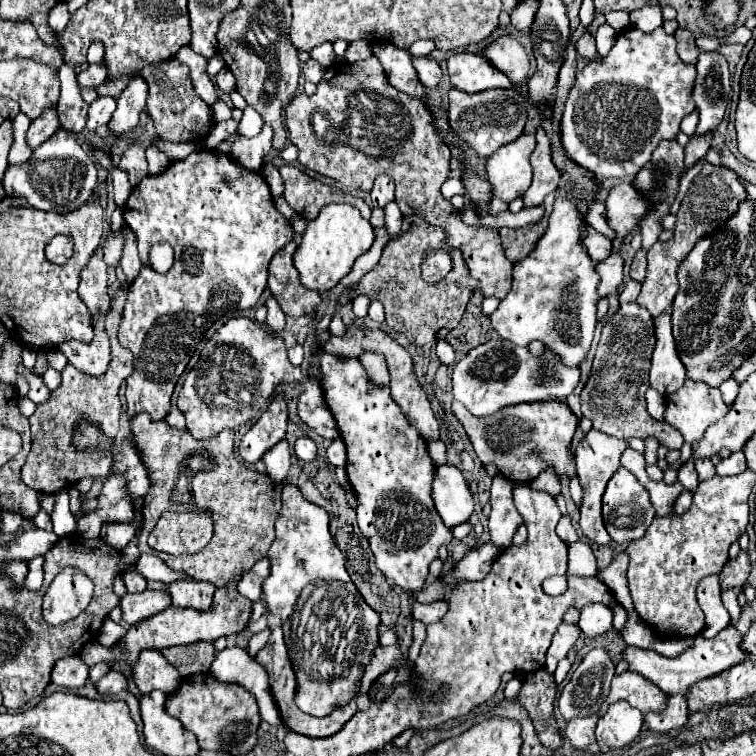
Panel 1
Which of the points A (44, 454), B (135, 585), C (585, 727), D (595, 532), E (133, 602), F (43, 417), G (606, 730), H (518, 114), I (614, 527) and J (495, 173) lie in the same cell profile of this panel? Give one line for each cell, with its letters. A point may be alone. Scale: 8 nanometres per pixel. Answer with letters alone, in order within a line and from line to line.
A F
B
C
D
E
G
H
I
J

